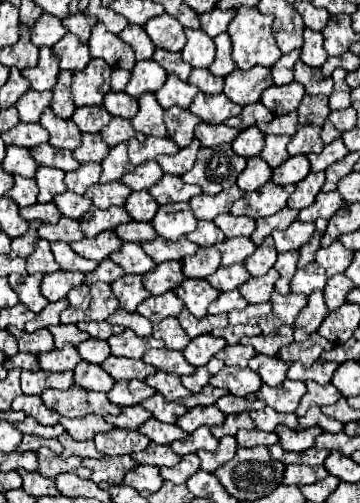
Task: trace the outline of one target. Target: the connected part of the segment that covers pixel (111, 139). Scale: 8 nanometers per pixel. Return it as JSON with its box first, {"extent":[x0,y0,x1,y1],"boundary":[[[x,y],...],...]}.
{"extent":[100,116,144,148],"boundary":[[[114,116],[112,120],[110,120],[110,124],[100,132],[102,134],[102,138],[104,138],[104,142],[112,148],[112,146],[116,146],[116,144],[120,144],[120,142],[126,142],[126,140],[130,140],[130,138],[144,138],[142,134],[138,134],[134,128],[132,128],[132,124],[130,124],[130,120],[128,118],[118,118],[118,116]]]}

